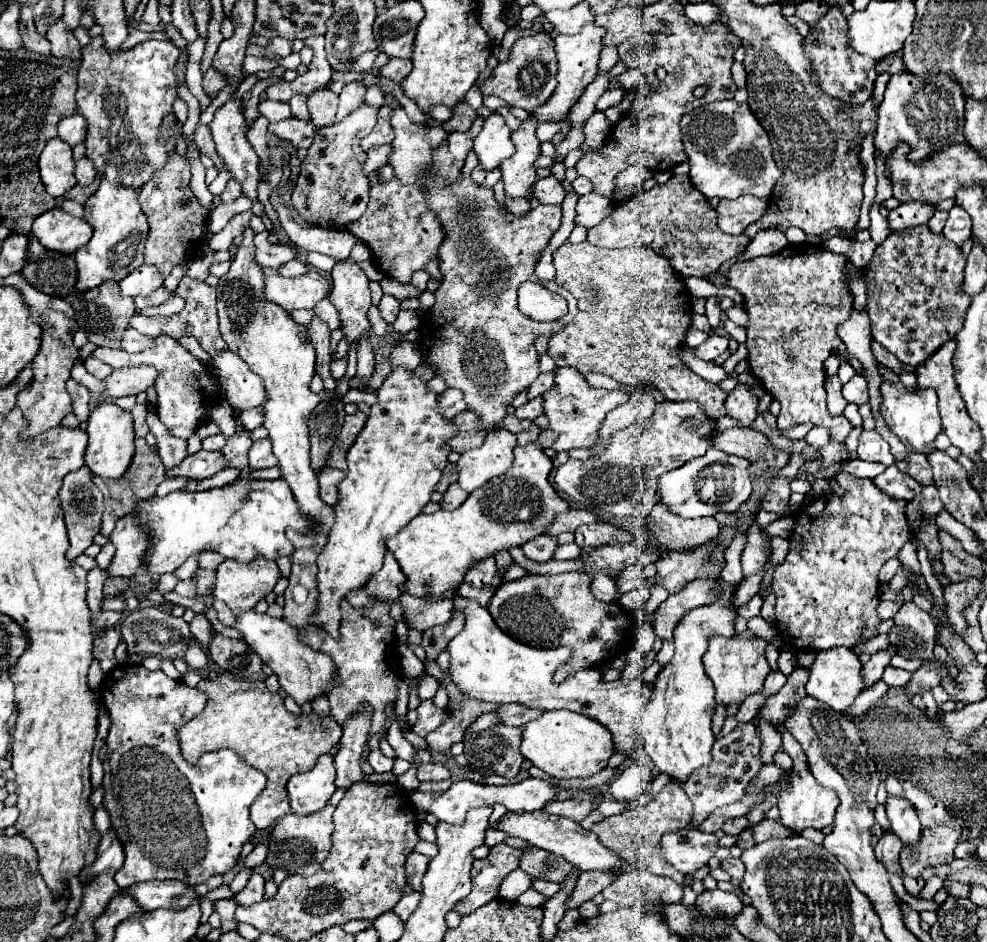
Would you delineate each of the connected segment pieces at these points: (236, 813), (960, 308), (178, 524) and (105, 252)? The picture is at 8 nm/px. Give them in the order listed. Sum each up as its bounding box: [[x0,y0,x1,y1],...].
[[99,663,267,889],[865,225,971,367],[139,479,309,575],[77,177,147,291]]

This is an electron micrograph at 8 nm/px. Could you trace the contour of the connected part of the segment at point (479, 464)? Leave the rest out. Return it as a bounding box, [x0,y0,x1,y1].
[457,429,517,493]

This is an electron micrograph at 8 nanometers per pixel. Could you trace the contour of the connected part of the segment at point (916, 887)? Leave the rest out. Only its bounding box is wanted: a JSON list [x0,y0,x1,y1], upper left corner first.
[901,873,925,897]

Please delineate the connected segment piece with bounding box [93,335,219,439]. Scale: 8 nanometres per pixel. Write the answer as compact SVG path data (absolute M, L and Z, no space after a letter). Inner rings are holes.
M159 335L153 337L153 345L139 353L125 353L119 349L107 349L97 347L93 351L93 357L101 359L107 365L113 365L113 369L125 367L125 365L151 365L159 371L159 377L155 381L157 391L157 415L161 423L169 429L171 435L177 435L181 439L189 439L197 425L205 423L209 419L209 411L213 403L219 399L219 387L215 377L211 375L209 367L203 365L199 359L195 359L189 351L185 351L173 337Z

